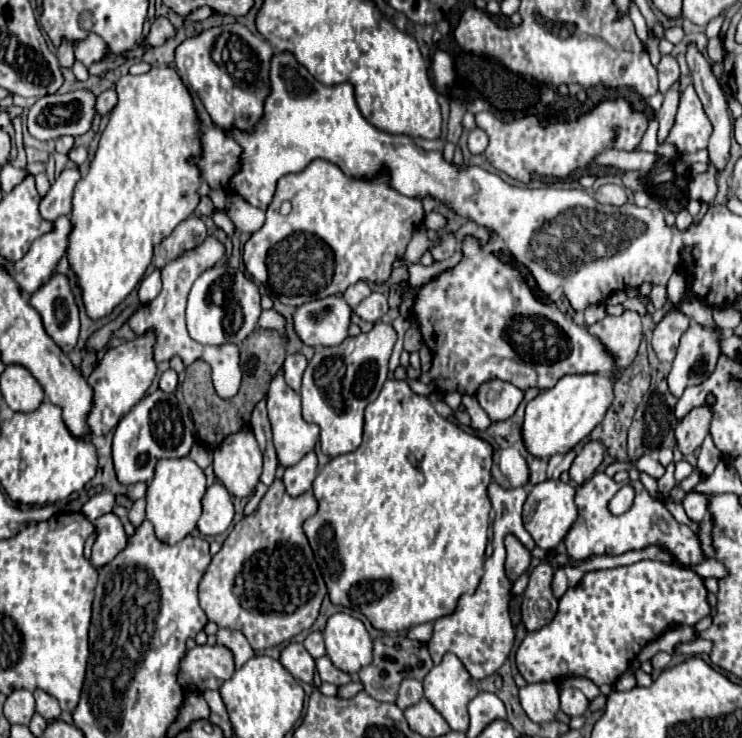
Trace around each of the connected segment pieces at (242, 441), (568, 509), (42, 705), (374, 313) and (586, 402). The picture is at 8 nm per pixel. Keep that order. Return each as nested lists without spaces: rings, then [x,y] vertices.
[[[250,428],[230,434],[214,450],[214,474],[234,498],[250,498],[262,474],[262,454]]]
[[[552,478],[530,488],[528,500],[524,504],[524,528],[530,532],[536,546],[540,546],[542,550],[556,548],[572,528],[572,522],[576,522],[578,510],[574,504],[574,492],[576,490],[572,484],[566,484],[562,480],[552,480]]]
[[[34,690],[34,700],[36,700],[36,712],[40,716],[44,716],[48,722],[60,718],[62,710],[60,710],[58,700],[52,694],[48,694],[44,690]]]
[[[372,292],[368,298],[364,298],[356,310],[354,310],[362,320],[368,320],[368,322],[376,322],[380,320],[386,312],[388,312],[388,300],[384,294],[380,292]]]
[[[574,374],[564,376],[554,388],[540,392],[526,406],[522,426],[526,448],[538,458],[570,452],[582,438],[586,438],[606,416],[614,400],[614,380],[602,374]]]

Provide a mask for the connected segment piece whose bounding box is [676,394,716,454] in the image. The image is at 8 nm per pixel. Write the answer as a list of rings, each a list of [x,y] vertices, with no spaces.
[[[714,394],[706,396],[706,404],[700,408],[694,408],[688,416],[684,416],[676,426],[676,442],[682,450],[682,454],[692,454],[696,448],[702,446],[704,438],[708,436],[710,422],[712,422],[712,402]]]

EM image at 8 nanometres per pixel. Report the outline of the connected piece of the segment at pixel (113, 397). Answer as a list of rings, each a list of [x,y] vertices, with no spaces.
[[[148,332],[146,336],[138,336],[132,342],[124,342],[118,348],[108,350],[106,356],[100,360],[100,364],[94,368],[94,372],[90,374],[88,384],[94,388],[94,408],[88,416],[88,424],[90,424],[96,444],[102,444],[104,436],[116,428],[118,420],[124,414],[128,414],[132,410],[132,406],[138,404],[144,398],[146,390],[150,388],[150,384],[156,376],[152,344],[154,344],[152,332]]]

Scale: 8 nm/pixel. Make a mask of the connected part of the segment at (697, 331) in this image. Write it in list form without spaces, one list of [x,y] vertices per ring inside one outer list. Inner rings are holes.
[[[690,322],[680,338],[678,354],[668,376],[668,386],[676,398],[680,398],[686,386],[698,386],[712,374],[722,354],[720,338],[722,334],[716,328]]]

